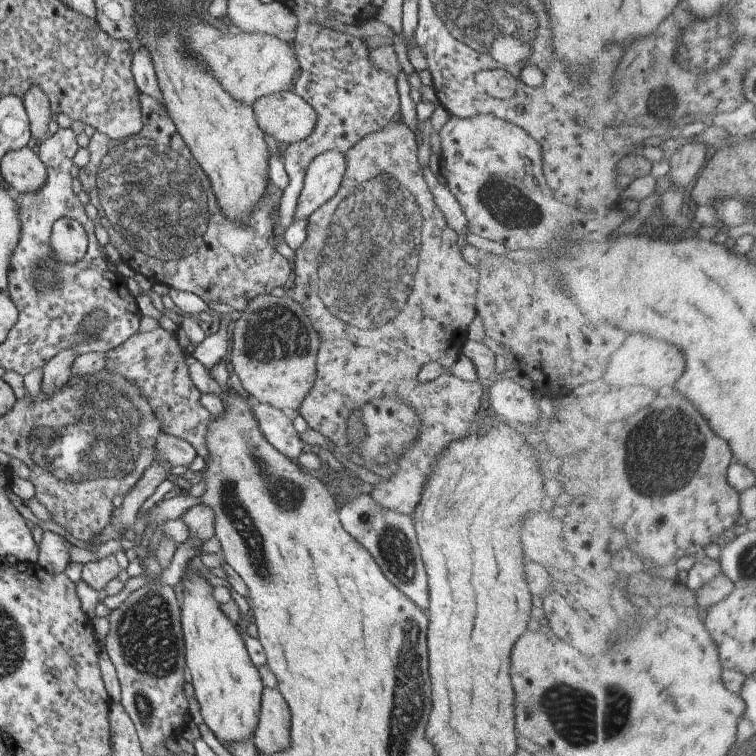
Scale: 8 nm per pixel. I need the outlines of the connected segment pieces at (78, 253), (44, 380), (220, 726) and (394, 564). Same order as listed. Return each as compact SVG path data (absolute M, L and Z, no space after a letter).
M57 218L51 226L49 248L58 264L77 264L86 257L88 238L84 228L72 218Z
M62 350L45 363L42 366L39 392L45 397L55 396L57 392L61 392L71 377L70 368L76 356L71 351Z
M184 571L177 587L184 659L207 728L224 747L233 742L251 741L260 715L263 684L257 668L247 655L237 628L225 616L224 608L213 601L213 587L194 571Z
M359 493L338 510L343 530L350 534L375 560L381 574L421 610L427 608L427 578L423 572L422 558L416 541L412 515L404 515L393 509L383 509L369 493Z

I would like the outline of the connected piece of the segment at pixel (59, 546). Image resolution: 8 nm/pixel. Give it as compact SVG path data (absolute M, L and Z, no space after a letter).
M43 531L38 543L38 559L36 564L47 573L63 573L69 564L69 548L71 544L65 538L51 532Z

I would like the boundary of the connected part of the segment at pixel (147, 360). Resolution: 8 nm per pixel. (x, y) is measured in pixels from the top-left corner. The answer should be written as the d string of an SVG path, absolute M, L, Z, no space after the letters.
M155 327L149 332L137 331L127 340L106 352L101 371L123 377L138 389L138 394L146 400L154 417L160 424L160 430L173 435L190 444L197 456L205 463L208 459L204 434L207 423L214 417L198 402L199 392L191 383L187 374L185 357L177 345L175 332L170 333L164 328Z

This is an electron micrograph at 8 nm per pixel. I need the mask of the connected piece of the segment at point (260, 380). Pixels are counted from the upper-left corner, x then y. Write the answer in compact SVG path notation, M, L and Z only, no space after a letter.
M269 294L259 295L253 297L247 306L240 311L239 318L236 319L233 331L231 332L231 354L230 360L227 361L229 370L233 370L239 378L240 386L247 392L249 398L254 403L263 403L264 405L272 406L273 408L287 412L289 414L295 413L304 396L310 391L313 381L316 377L316 354L320 345L320 338L318 333L313 328L312 322L308 320L308 316L304 313L302 306L299 306L294 300L291 300L285 294L282 297L274 297Z

